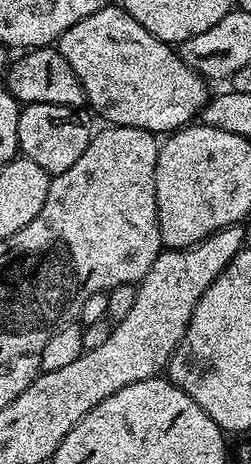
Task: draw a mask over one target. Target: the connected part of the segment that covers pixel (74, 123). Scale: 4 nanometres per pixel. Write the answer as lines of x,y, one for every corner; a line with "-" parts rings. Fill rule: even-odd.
22,105
17,122
19,152
37,162
37,166
41,166
41,170
45,170
52,178
65,174
65,170
69,170
69,166
73,166
73,162
85,154
93,135
93,127
83,114
80,109
69,106

